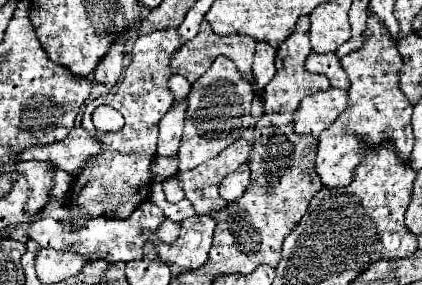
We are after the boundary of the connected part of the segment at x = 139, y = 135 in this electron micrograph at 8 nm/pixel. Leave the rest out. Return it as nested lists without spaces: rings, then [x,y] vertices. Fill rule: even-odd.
[[[176,29],[168,31],[154,31],[150,35],[142,35],[136,39],[132,49],[132,61],[126,67],[124,77],[110,89],[110,93],[96,97],[90,101],[82,115],[82,127],[98,139],[102,145],[102,153],[90,157],[86,165],[74,175],[72,191],[68,209],[72,213],[72,219],[62,222],[72,227],[84,225],[88,219],[94,217],[128,217],[140,203],[148,201],[150,187],[152,187],[152,171],[150,163],[156,155],[156,141],[158,141],[158,121],[166,115],[166,111],[172,107],[174,97],[168,89],[166,79],[170,79],[170,55],[178,51],[180,39]],[[108,103],[116,107],[122,115],[126,125],[116,133],[100,133],[92,125],[92,111],[100,105]]]

